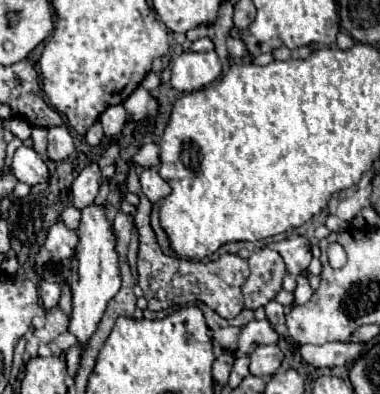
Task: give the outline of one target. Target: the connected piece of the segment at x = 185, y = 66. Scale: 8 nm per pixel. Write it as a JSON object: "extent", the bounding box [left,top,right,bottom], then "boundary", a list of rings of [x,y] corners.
{"extent":[172,52,222,92],"boundary":[[[184,52],[172,62],[172,88],[178,92],[200,90],[222,72],[216,52]]]}

